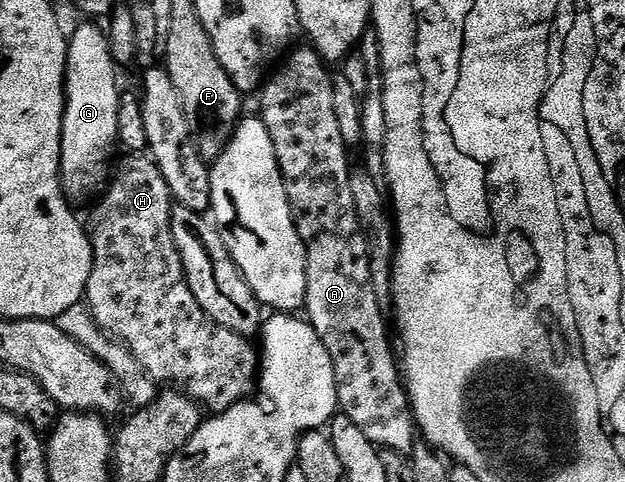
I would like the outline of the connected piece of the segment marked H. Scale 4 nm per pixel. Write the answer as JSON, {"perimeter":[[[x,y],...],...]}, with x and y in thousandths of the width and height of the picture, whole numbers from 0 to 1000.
{"perimeter":[[[198,322],[198,328],[190,334],[192,328],[184,336],[182,357],[178,361],[163,407],[146,427],[149,434],[141,459],[138,450],[141,502],[147,506],[147,560],[144,562],[138,610],[139,641],[165,691],[173,693],[211,732],[214,745],[226,757],[234,782],[243,784],[246,793],[258,801],[262,797],[262,803],[274,803],[277,809],[296,815],[299,824],[307,826],[315,840],[325,844],[334,859],[350,861],[376,851],[410,807],[411,726],[410,732],[403,726],[405,710],[398,701],[382,699],[374,687],[355,678],[347,666],[331,658],[323,645],[323,637],[317,637],[317,620],[310,620],[310,604],[304,604],[301,581],[294,577],[294,556],[291,554],[291,537],[285,529],[285,512],[278,512],[278,479],[272,471],[278,423],[275,398],[272,388],[266,388],[266,371],[259,371],[259,355],[253,349],[250,336],[237,322]]]}

